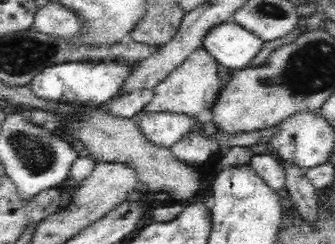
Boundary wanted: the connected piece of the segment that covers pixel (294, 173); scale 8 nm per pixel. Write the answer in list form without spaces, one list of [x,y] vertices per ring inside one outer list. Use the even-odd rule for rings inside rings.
[[[283,161],[287,169],[286,187],[291,197],[291,205],[301,215],[303,221],[315,225],[318,221],[318,196],[316,188],[305,177],[303,169]]]

